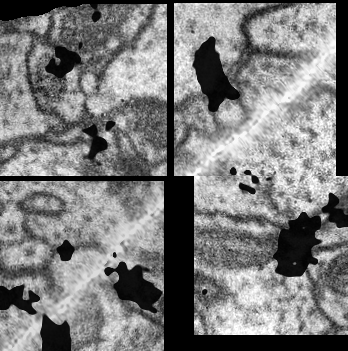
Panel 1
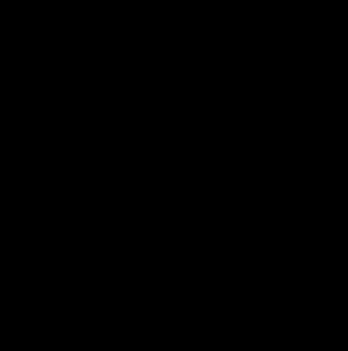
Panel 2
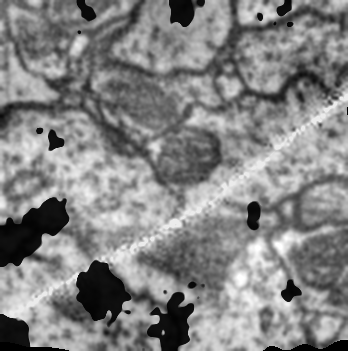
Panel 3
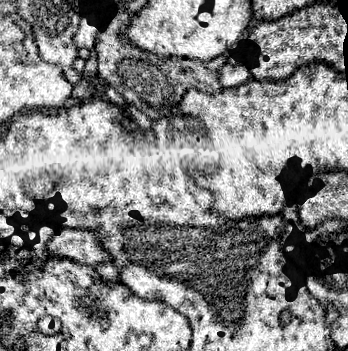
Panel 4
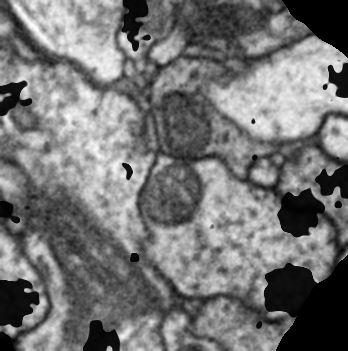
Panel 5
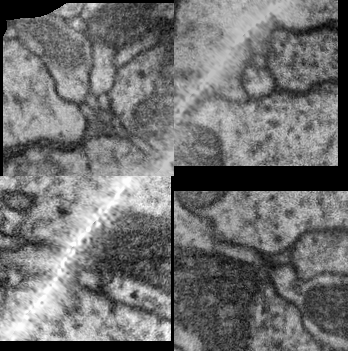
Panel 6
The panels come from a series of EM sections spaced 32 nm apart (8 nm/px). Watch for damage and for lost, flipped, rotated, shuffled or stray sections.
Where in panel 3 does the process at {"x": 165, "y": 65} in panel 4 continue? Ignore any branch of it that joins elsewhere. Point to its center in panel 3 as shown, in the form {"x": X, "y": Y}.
{"x": 146, "y": 105}

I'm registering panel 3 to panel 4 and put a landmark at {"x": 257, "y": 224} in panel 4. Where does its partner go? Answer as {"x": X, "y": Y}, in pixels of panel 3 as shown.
{"x": 240, "y": 215}

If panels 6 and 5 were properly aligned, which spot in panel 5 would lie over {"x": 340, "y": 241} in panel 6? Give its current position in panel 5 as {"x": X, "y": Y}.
{"x": 246, "y": 324}

